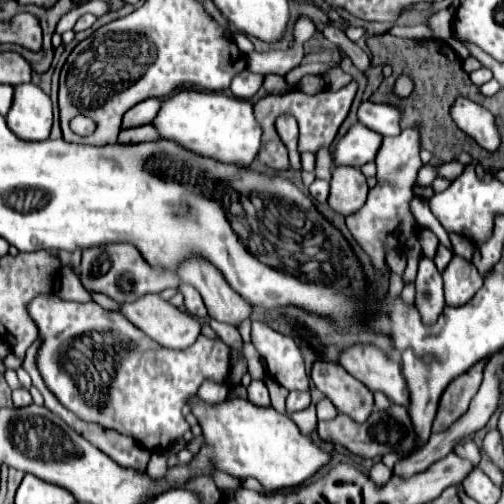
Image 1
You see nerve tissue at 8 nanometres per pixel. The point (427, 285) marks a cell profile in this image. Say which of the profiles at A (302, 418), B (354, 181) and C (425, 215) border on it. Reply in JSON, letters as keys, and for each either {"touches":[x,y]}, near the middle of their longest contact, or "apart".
{"A":"apart","B":"apart","C":"apart"}

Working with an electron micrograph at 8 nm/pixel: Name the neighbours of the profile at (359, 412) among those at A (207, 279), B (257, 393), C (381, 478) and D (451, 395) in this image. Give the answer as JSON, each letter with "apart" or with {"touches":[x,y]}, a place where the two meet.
{"A":"apart","B":"apart","C":"apart","D":"apart"}

